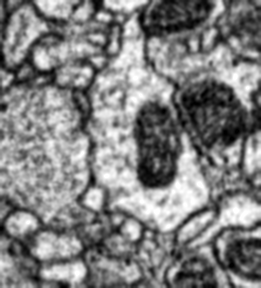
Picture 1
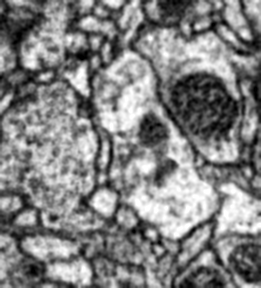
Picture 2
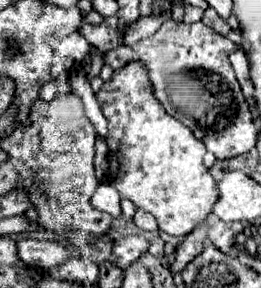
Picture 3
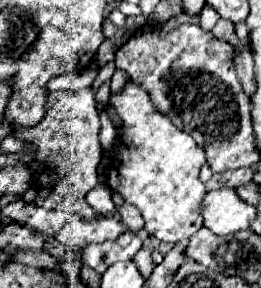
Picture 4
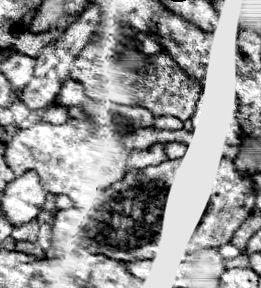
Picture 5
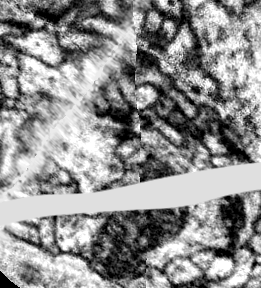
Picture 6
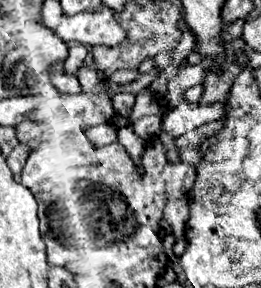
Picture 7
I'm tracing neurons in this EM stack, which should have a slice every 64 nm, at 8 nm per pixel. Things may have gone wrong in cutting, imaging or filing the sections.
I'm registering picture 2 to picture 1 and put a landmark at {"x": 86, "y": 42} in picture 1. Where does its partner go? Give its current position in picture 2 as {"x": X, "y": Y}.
{"x": 79, "y": 38}

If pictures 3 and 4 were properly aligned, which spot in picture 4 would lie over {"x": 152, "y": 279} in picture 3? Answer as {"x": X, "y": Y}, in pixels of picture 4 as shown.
{"x": 136, "y": 281}

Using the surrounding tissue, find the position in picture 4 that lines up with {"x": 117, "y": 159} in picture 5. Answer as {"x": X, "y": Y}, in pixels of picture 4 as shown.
{"x": 154, "y": 141}

